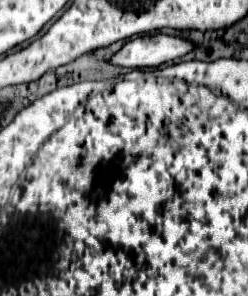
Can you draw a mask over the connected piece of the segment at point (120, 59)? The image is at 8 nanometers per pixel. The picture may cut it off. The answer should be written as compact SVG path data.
M144 34L126 42L110 62L124 68L156 68L164 62L178 60L192 50L194 42L186 38L168 34Z

